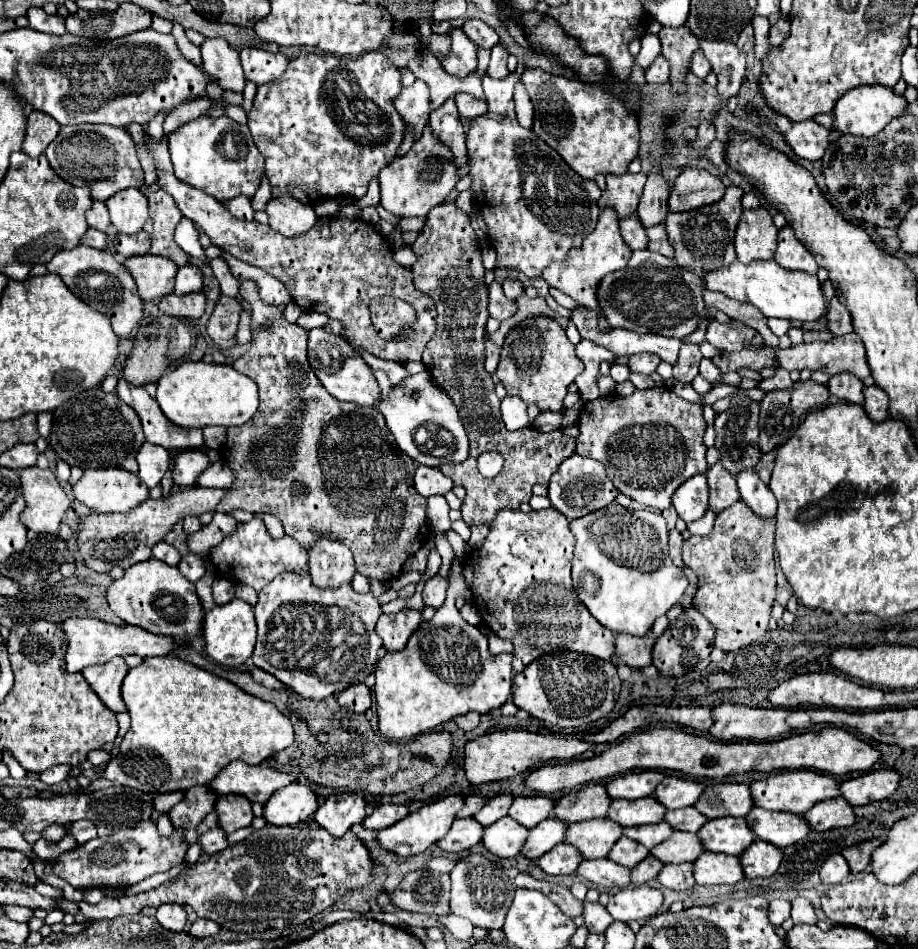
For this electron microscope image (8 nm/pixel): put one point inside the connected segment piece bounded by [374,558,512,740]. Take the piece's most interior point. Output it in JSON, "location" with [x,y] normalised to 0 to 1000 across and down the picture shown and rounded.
{"location":[485,707]}

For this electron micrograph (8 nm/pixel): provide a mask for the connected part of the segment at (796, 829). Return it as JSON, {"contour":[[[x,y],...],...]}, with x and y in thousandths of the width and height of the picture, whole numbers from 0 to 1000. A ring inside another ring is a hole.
{"contour":[[[819,851],[810,860],[810,864],[819,872],[824,885],[832,885],[847,894],[863,891],[882,877],[882,870],[871,860],[858,856],[837,856],[830,851]]]}

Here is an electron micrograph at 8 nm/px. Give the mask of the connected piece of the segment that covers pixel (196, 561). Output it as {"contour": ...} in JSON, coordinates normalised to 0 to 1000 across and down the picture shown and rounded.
{"contour":[[[203,584],[198,586],[196,594],[194,594],[194,601],[207,611],[207,613],[214,613],[222,607],[224,599],[222,599],[222,588],[220,586],[211,586],[211,584]]]}

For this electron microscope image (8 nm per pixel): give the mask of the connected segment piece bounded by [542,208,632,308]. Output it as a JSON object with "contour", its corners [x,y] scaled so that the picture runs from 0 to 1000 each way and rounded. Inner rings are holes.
{"contour":[[[658,219],[654,223],[654,232],[647,240],[645,247],[641,247],[632,259],[632,263],[623,263],[619,266],[619,272],[614,276],[606,276],[599,278],[590,293],[612,306],[617,312],[621,312],[625,318],[641,322],[641,325],[651,325],[651,301],[656,297],[656,293],[662,287],[671,287],[671,285],[680,285],[684,280],[684,274],[688,270],[688,263],[684,261],[684,257],[680,257],[678,249],[675,249],[675,240],[673,240],[673,228],[671,223],[667,223],[667,219]]]}

